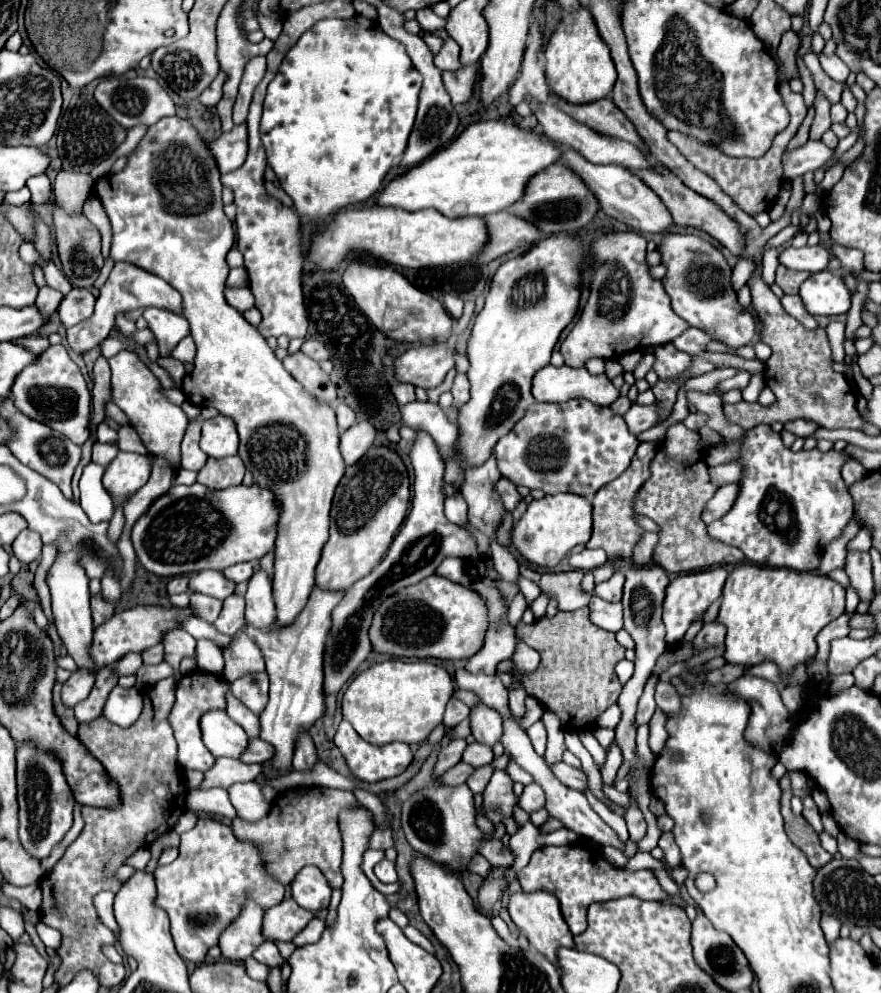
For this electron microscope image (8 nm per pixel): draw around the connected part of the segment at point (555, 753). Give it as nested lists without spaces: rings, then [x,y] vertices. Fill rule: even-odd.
[[[544,710],[544,716],[542,716],[542,722],[546,724],[547,730],[547,748],[546,754],[544,754],[544,760],[548,764],[554,764],[562,759],[563,751],[566,746],[564,743],[564,732],[562,726],[560,726],[560,718],[548,710]]]

